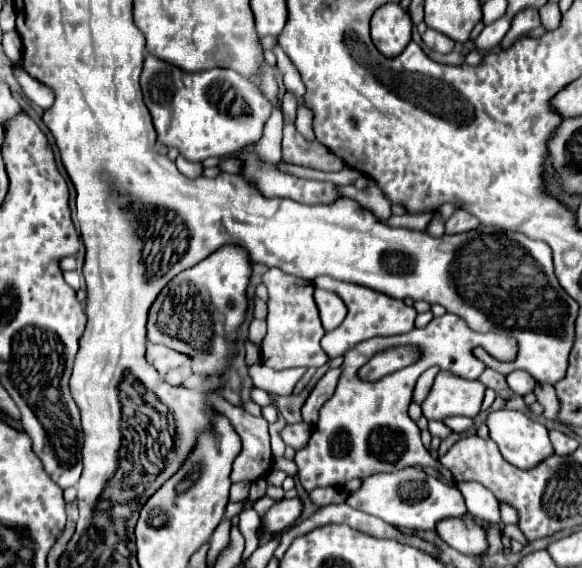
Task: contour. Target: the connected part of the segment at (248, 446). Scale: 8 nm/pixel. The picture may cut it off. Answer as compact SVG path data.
M217 392L209 394L209 404L221 414L225 414L235 426L243 440L241 454L233 462L233 482L255 482L271 468L271 448L269 448L269 428L265 418L255 418L243 408L231 406Z

